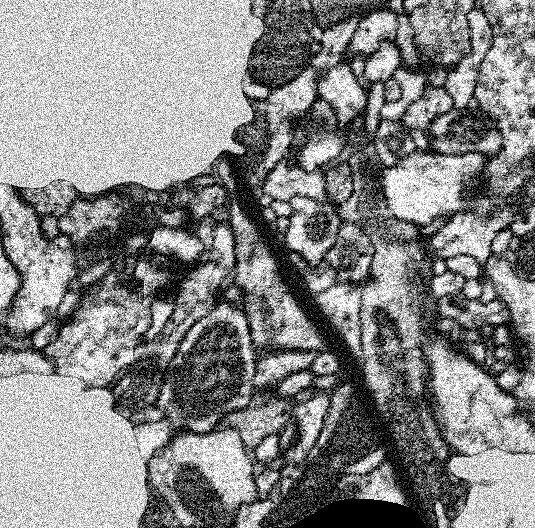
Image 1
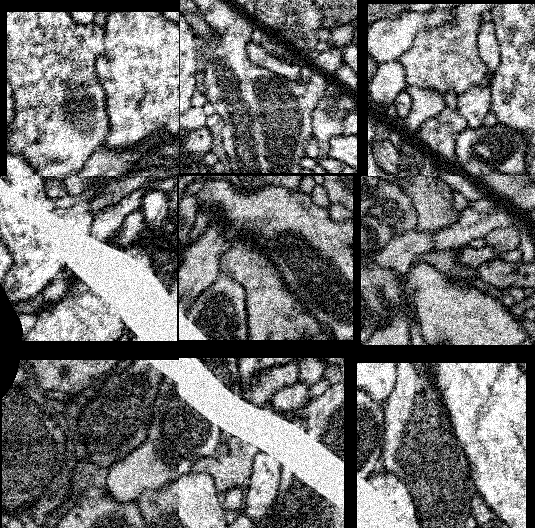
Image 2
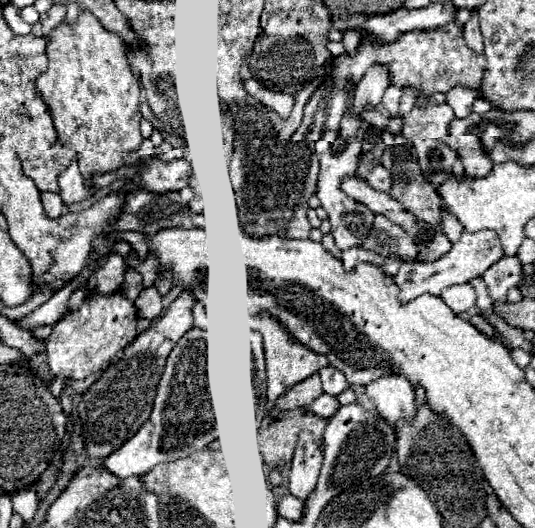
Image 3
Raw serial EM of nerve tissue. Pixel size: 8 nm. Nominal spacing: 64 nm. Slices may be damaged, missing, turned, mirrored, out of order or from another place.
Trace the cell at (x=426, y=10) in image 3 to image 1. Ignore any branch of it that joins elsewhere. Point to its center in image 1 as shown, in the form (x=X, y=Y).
(x=377, y=27)

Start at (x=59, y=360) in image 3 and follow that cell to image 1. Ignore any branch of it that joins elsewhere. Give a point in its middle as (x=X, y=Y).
(x=105, y=335)

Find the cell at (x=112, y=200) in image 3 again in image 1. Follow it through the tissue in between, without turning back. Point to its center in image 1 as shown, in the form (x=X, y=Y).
(x=48, y=267)

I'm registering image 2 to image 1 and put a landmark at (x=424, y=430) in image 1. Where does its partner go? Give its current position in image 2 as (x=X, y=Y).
(x=445, y=423)

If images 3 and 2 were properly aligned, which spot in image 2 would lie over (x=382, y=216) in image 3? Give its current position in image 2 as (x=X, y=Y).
(x=384, y=178)

